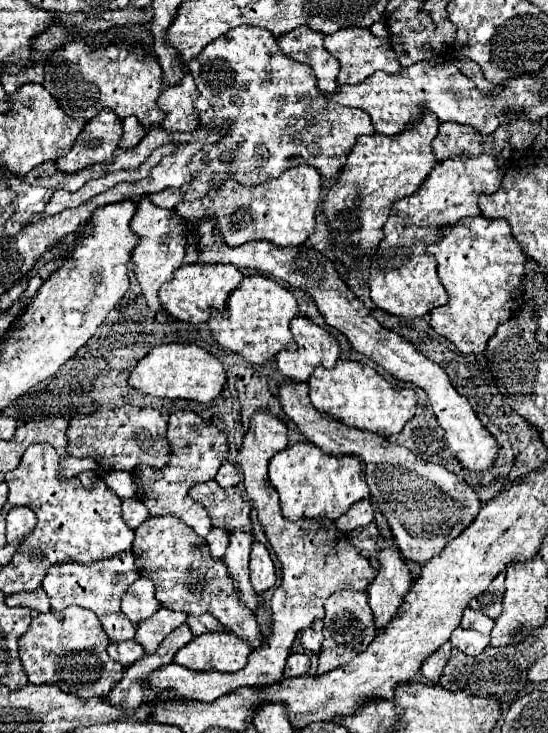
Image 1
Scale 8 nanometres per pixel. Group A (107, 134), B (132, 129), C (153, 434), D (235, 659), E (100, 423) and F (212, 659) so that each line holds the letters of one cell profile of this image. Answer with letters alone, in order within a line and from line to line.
A
B
C E
D F

